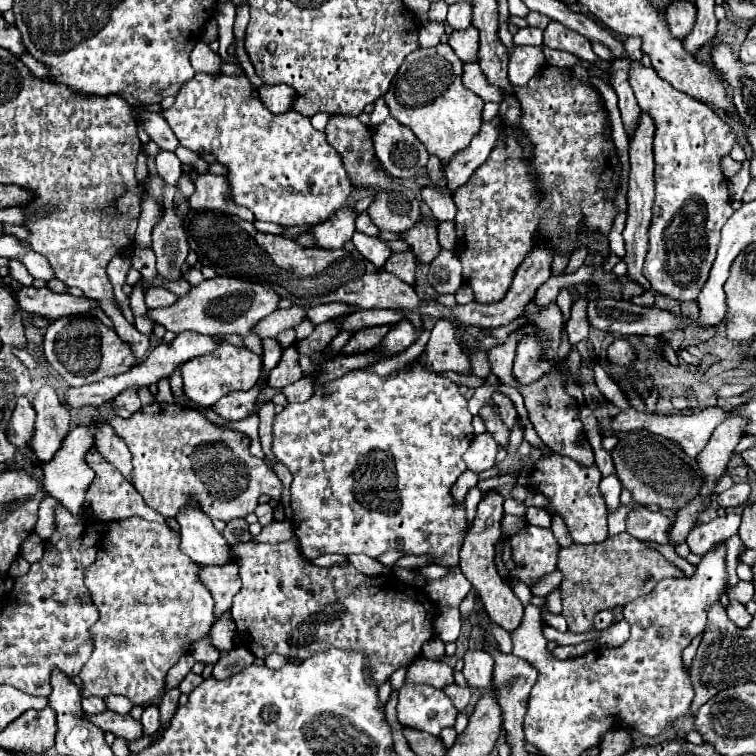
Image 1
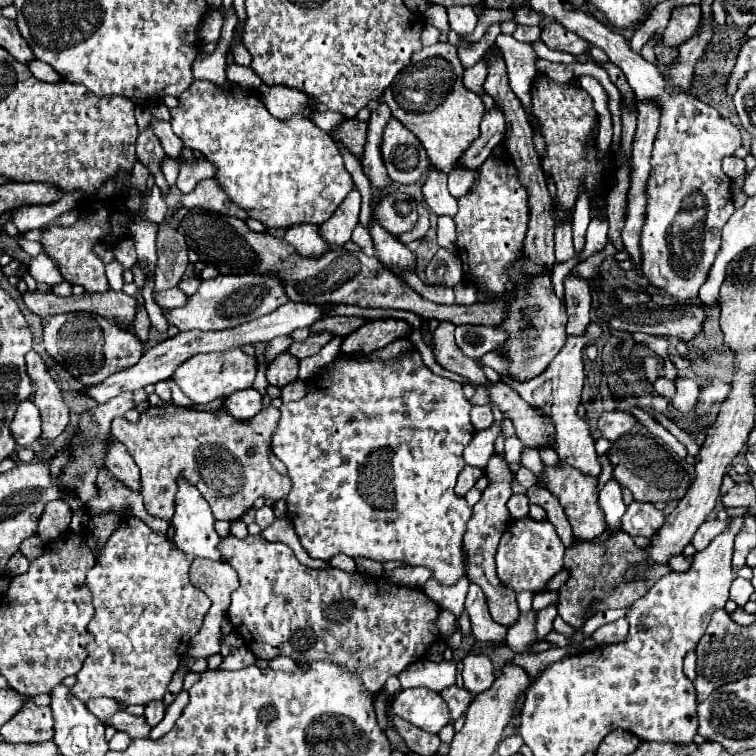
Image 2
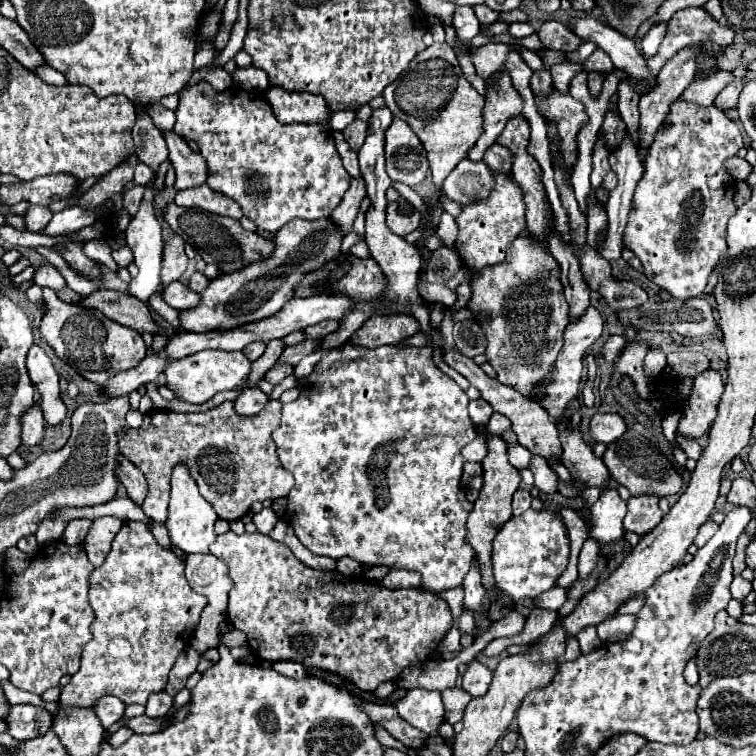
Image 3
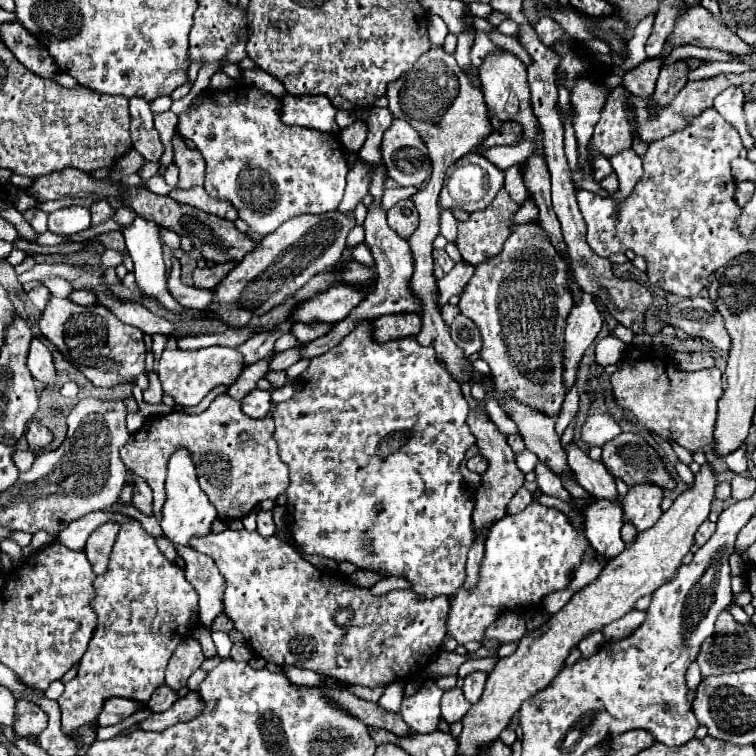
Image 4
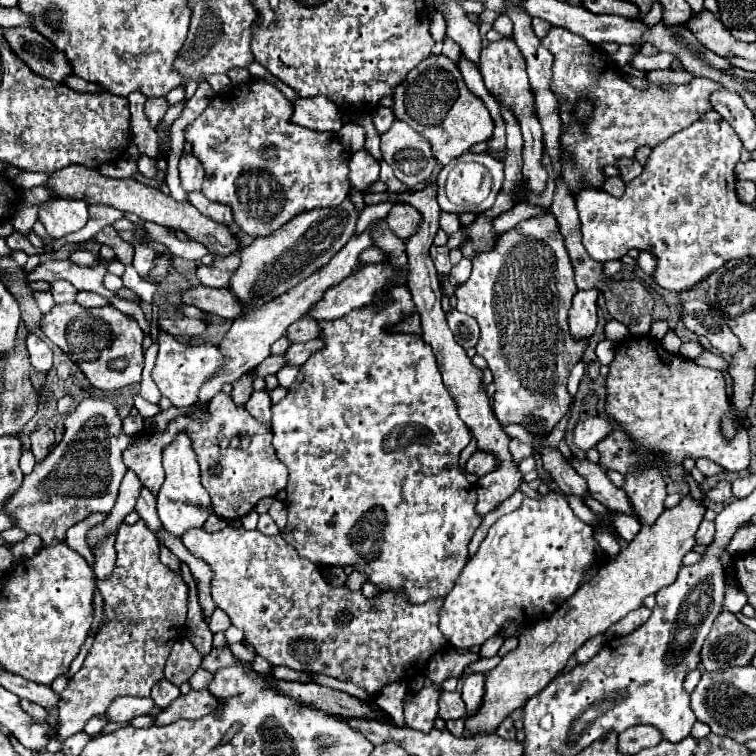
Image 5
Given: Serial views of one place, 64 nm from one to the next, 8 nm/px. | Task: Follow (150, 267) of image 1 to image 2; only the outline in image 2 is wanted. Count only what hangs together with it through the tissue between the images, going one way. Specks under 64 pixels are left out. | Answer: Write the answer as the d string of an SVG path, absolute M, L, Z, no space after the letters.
M151 277L150 280L144 285L142 290L142 295L144 298L144 306L146 308L147 314L150 318L151 324L160 332L163 333L168 329L168 323L162 314L162 309L154 302L152 293L154 288L154 278Z

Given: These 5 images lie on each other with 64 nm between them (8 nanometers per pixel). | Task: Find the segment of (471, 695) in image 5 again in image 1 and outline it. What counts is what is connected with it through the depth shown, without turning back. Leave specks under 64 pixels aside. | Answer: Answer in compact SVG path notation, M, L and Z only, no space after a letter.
M468 650L464 654L464 676L472 688L488 688L492 686L492 670L494 658L484 650Z

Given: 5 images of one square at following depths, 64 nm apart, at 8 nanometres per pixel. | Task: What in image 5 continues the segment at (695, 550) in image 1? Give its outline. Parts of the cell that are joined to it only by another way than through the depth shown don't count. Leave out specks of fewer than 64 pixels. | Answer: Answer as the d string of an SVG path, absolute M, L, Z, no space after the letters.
M704 520L704 522L700 524L698 532L696 532L696 544L706 546L706 544L710 544L710 542L712 542L712 536L714 536L714 522Z

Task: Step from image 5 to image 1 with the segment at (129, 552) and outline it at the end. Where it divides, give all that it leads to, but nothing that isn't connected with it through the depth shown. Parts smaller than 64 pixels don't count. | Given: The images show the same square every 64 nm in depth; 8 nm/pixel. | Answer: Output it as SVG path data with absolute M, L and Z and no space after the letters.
M126 518L110 522L96 562L86 570L86 586L100 612L100 620L92 626L94 652L80 672L84 696L122 694L134 704L154 700L164 694L164 678L168 670L188 652L192 642L204 638L214 622L214 600L200 582L200 566L192 564L180 552L180 532L168 524L148 522L144 518Z

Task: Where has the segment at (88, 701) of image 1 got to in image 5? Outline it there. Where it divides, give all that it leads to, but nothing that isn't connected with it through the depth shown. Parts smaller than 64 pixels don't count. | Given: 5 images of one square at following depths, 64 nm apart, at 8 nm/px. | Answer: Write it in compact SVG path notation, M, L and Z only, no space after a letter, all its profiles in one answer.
M124 696L120 700L114 700L108 710L104 712L104 716L108 716L108 720L112 722L128 722L136 716L144 716L154 708L152 698L130 698Z

